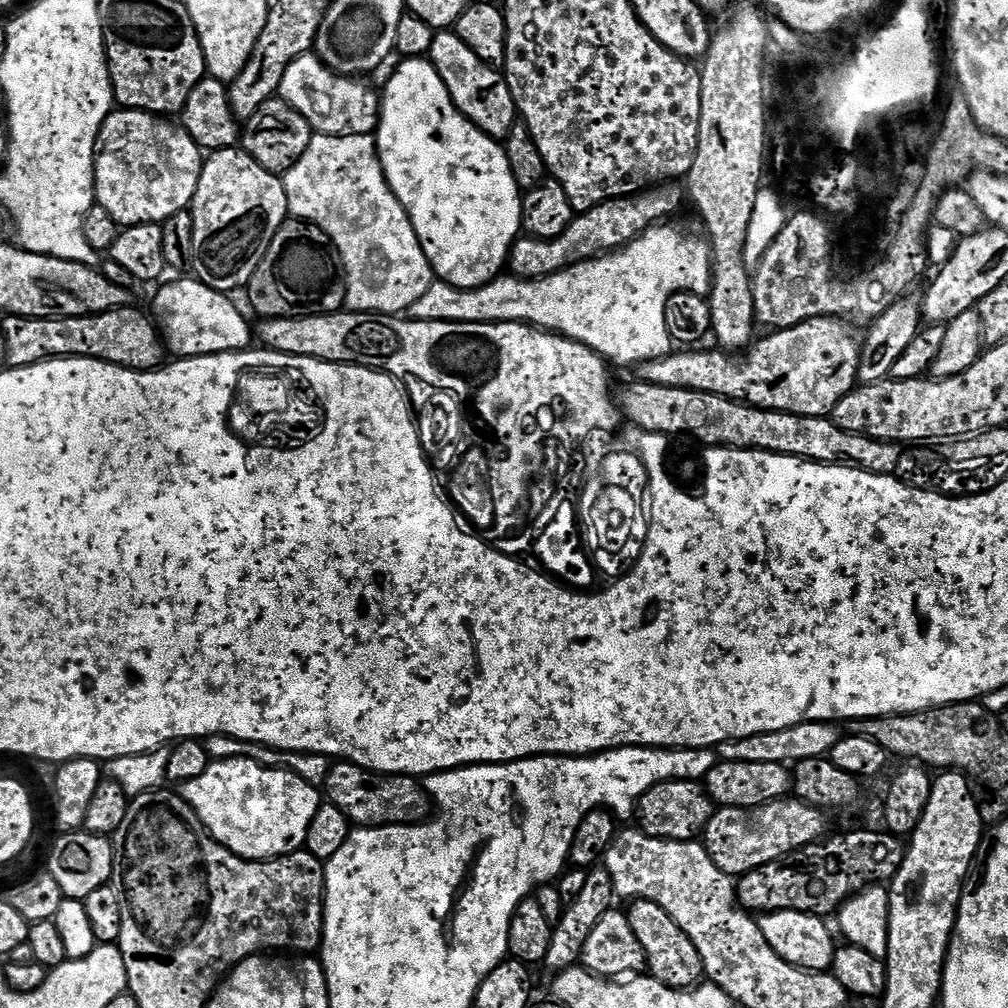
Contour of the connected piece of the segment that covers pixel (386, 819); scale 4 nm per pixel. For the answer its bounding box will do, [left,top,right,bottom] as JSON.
[322,762,430,828]

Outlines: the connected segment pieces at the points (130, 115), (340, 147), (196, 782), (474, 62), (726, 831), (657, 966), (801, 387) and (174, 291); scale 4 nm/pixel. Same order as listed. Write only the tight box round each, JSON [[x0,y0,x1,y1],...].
[[96,108,205,226],[283,135,434,314],[178,756,322,860],[427,30,518,137],[702,798,825,878],[626,900,705,988],[678,316,861,417],[155,278,254,358]]

